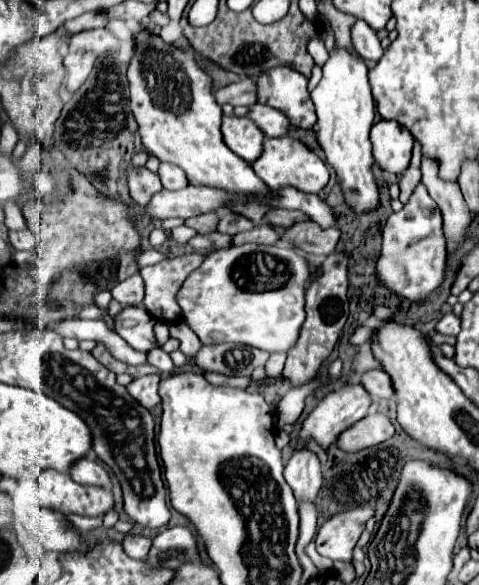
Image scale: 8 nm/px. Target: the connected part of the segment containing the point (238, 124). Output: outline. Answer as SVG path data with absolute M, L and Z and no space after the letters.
M223 116L221 132L225 144L245 162L253 162L261 154L263 132L259 132L253 120L239 116Z

